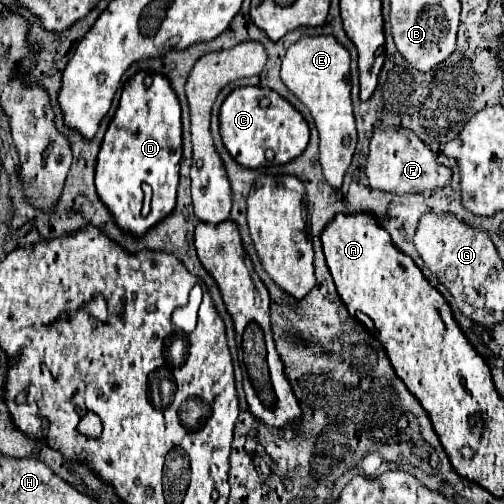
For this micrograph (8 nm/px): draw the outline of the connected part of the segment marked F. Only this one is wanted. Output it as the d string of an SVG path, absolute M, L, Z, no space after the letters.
M385 127L373 133L365 171L371 187L395 193L419 193L425 189L445 187L451 181L451 167L441 165L437 155L411 129L405 127Z

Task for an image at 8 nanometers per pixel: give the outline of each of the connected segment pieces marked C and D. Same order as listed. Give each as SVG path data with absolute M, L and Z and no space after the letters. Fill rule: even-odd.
M239 87L231 91L221 105L219 123L225 147L231 151L233 159L247 169L285 165L297 159L309 143L309 125L303 115L281 95L263 87ZM263 97L269 99L267 109L259 105Z
M145 71L131 77L123 87L119 109L105 133L95 173L97 193L123 231L143 235L173 211L183 151L181 133L181 103L171 81L161 73L149 75ZM141 183L149 183L153 187L153 207L147 217L141 215Z

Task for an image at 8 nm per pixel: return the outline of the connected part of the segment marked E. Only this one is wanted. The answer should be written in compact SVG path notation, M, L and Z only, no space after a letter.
M305 35L293 47L287 49L281 65L281 79L287 89L303 101L311 111L319 131L319 161L327 183L335 189L341 187L343 175L351 165L357 147L357 129L351 105L349 85L349 51L335 39L335 35Z

